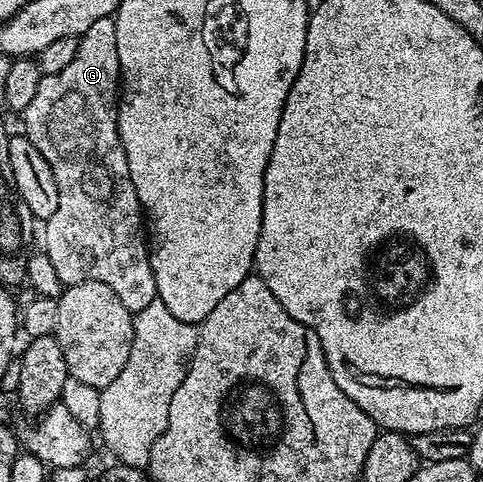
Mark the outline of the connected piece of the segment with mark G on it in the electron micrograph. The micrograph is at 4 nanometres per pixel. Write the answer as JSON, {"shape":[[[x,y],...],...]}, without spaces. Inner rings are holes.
{"shape":[[[113,17],[95,19],[95,23],[91,23],[91,27],[87,27],[87,31],[77,42],[75,59],[71,59],[71,63],[67,63],[67,67],[63,67],[63,71],[58,71],[55,75],[42,76],[39,91],[35,91],[35,99],[31,100],[30,106],[23,112],[23,118],[25,118],[23,133],[39,153],[47,159],[47,163],[55,175],[55,183],[59,187],[59,207],[55,207],[55,215],[51,215],[43,225],[43,229],[45,229],[43,253],[51,259],[51,264],[55,267],[55,274],[61,280],[62,286],[68,287],[88,281],[107,283],[107,287],[111,287],[111,291],[115,291],[115,295],[119,295],[123,307],[127,307],[130,313],[136,315],[139,311],[143,311],[143,307],[147,307],[147,303],[157,300],[157,288],[155,287],[155,275],[151,271],[151,263],[149,262],[147,229],[143,224],[143,210],[139,203],[139,195],[135,195],[135,183],[131,183],[131,171],[127,171],[127,155],[123,151],[117,130],[120,76],[121,64],[115,43],[115,20]]]}

